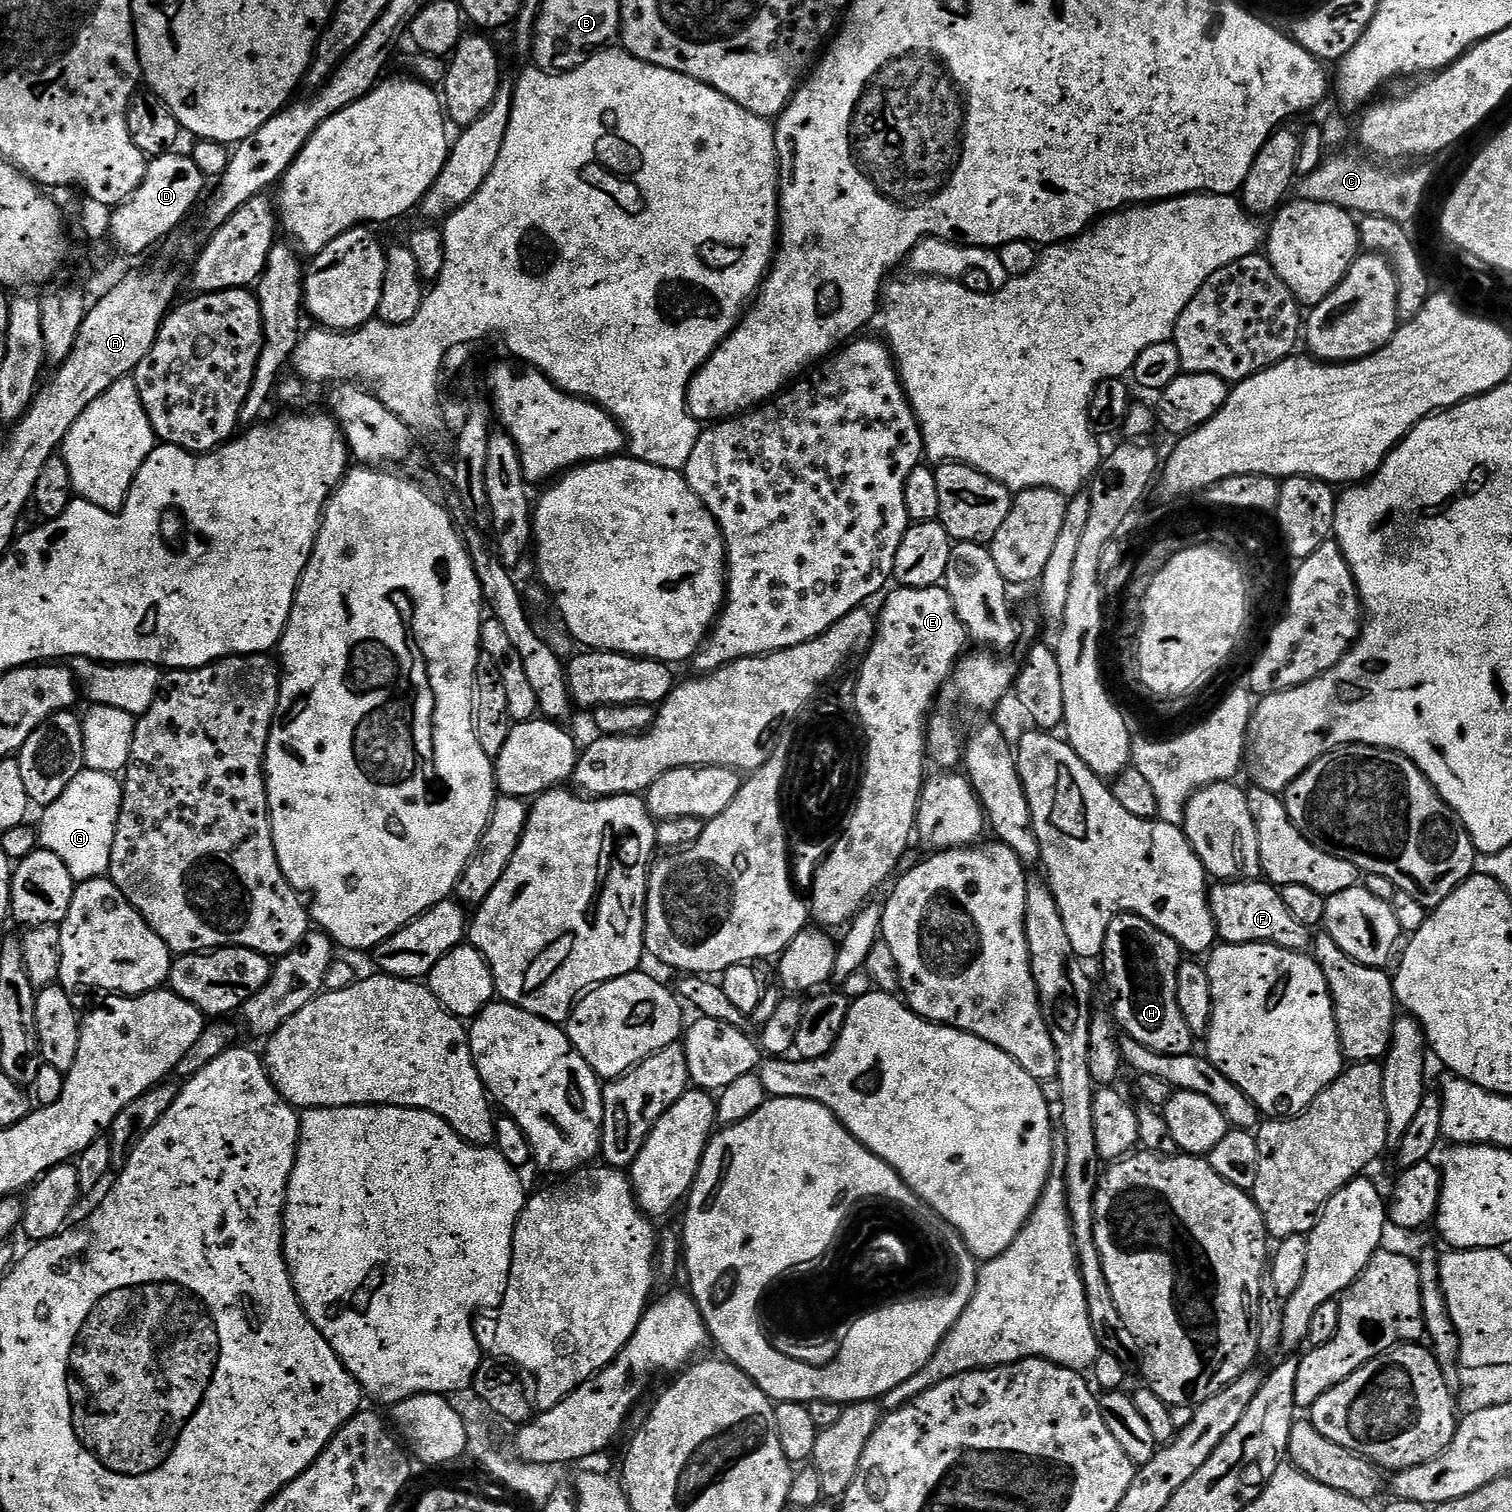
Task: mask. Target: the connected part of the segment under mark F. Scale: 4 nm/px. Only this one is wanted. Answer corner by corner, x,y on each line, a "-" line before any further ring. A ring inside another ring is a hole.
1263,879
1217,883
1211,889
1208,905
1212,907
1217,937
1225,944
1277,944
1286,950
1302,952
1313,943
1314,936
1309,928
1286,910
1280,888

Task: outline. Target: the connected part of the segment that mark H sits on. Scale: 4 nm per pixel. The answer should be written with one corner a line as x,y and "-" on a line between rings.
1125,914
1116,916
1114,922
1106,930
1106,942
1102,953
1104,960
1104,980
1108,983
1108,996
1112,999
1111,1015
1121,1029
1125,1028
1127,1039
1136,1040
1142,1046
1154,1050
1158,1054
1181,1056
1192,1052
1194,1037
1186,1026
1186,1018
1182,1018
1182,1010
1178,1010
1178,970
1182,963
1182,949
1170,934
1158,930
1146,918

